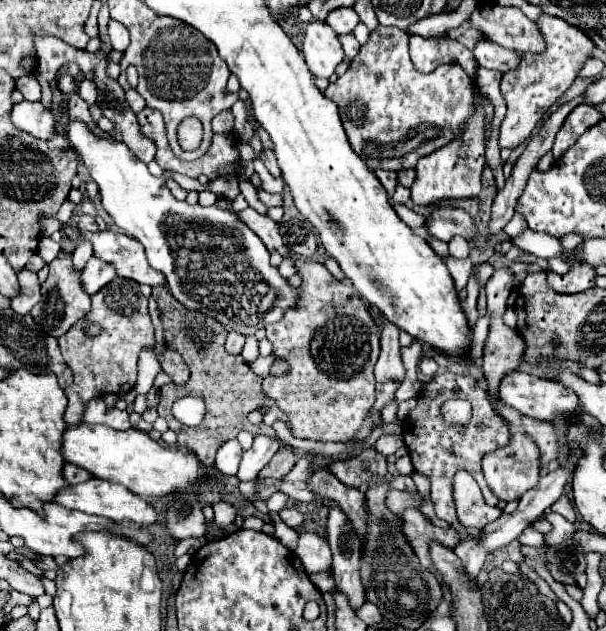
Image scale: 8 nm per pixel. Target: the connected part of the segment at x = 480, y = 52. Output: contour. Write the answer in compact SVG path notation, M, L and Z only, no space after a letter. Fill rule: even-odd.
M478 41L472 49L474 53L474 59L480 67L486 67L486 69L496 69L496 71L510 71L510 67L516 67L518 65L518 53L516 51L510 51L510 49L504 49L496 43L490 43L490 41Z

